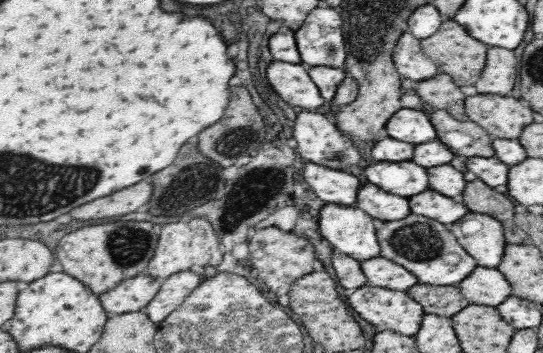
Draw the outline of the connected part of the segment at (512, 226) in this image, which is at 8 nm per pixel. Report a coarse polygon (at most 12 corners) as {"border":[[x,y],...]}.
{"border":[[467,181],[463,204],[502,223],[509,243],[527,242],[507,195]]}

